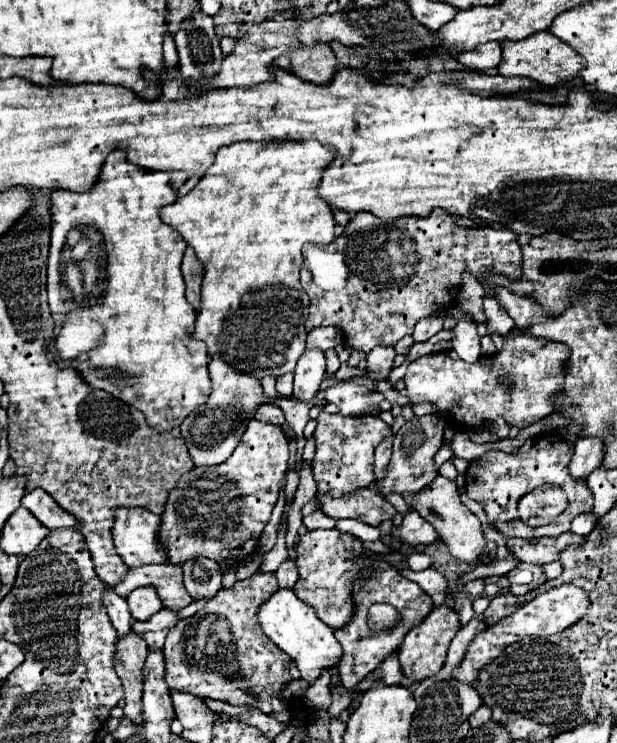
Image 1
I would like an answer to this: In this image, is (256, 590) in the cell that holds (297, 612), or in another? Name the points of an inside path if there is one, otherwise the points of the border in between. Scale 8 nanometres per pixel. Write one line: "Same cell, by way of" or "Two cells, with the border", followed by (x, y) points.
Two cells, with the border (280, 588), (268, 601), (265, 601), (265, 604), (260, 606), (258, 618), (263, 633), (282, 652), (285, 652), (286, 656), (289, 656), (291, 660)

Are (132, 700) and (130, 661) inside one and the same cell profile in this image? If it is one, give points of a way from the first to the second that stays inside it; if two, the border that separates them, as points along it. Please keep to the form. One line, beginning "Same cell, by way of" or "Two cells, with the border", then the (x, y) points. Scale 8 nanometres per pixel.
Same cell, by way of (132, 681)

